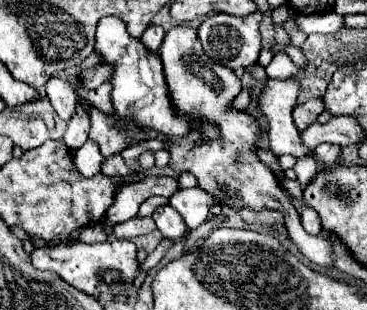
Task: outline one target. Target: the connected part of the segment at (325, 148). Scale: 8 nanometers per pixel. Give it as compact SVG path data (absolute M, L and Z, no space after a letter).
M320 144L320 146L314 150L314 154L316 154L316 160L324 160L324 164L334 166L334 164L338 162L340 154L342 154L342 148L336 146L336 144Z

